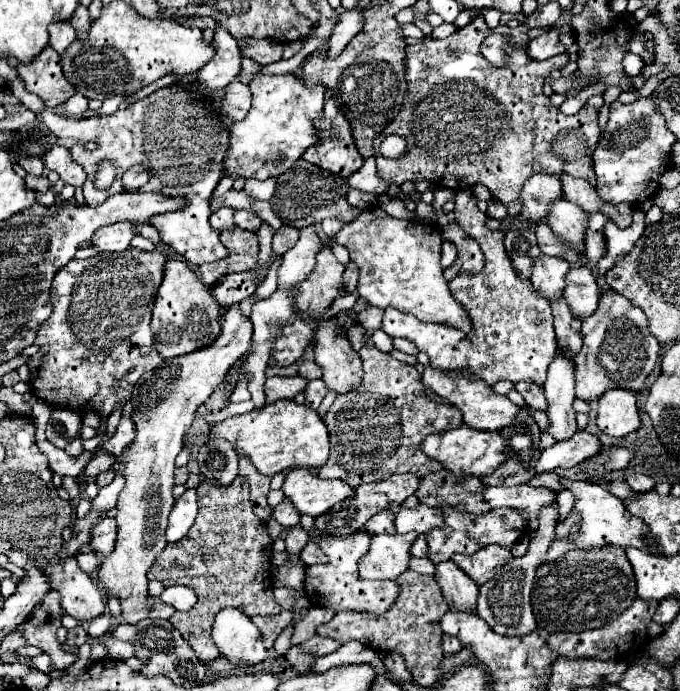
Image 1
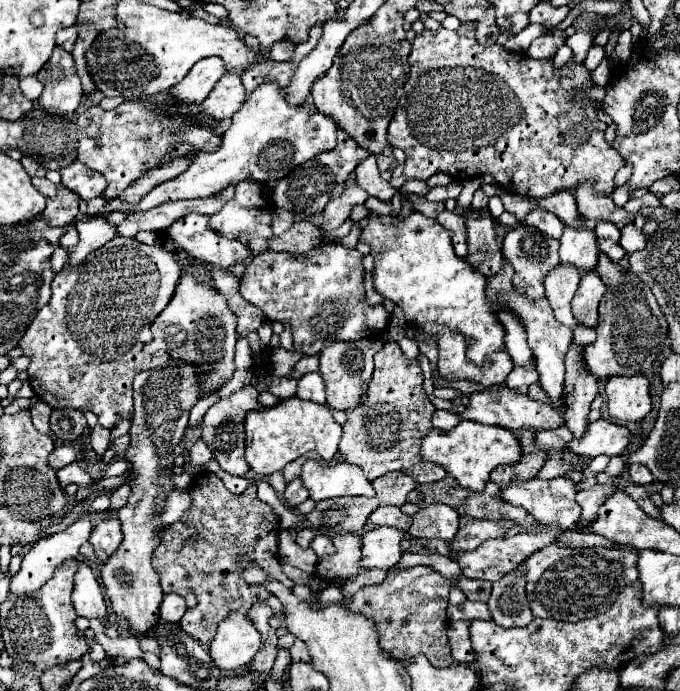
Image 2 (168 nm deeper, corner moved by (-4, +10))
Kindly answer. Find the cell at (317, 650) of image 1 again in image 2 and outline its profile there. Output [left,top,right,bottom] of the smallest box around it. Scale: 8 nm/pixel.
[290,639,310,663]

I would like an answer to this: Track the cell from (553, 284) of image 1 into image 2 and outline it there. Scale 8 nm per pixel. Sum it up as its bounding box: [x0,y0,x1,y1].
[544,265,580,327]

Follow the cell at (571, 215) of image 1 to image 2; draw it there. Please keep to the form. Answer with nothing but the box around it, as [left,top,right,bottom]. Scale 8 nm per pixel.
[560,219,598,273]

